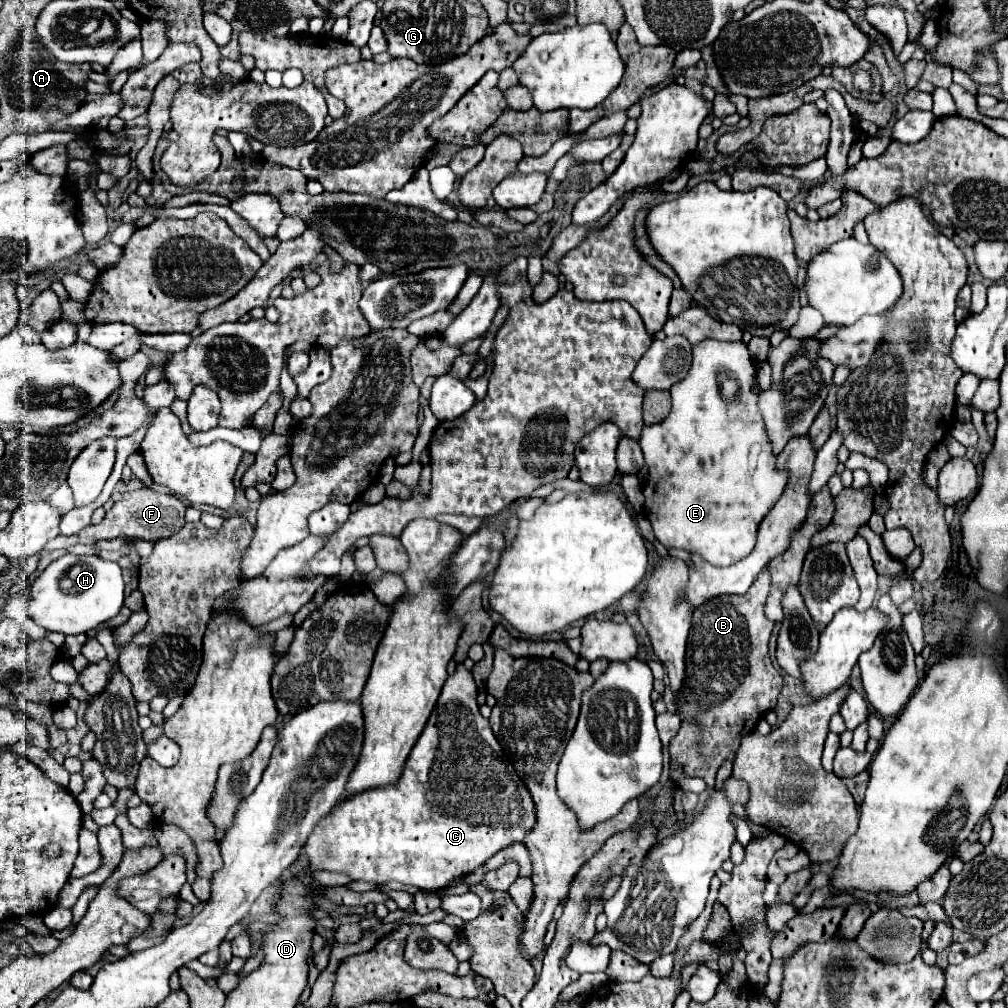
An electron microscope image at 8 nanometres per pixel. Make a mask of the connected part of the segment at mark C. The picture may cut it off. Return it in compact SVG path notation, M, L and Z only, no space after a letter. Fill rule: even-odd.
M459 664L455 674L447 678L437 706L433 708L427 726L415 742L405 766L417 772L421 784L403 770L395 784L353 794L347 800L339 802L323 820L319 820L319 824L307 838L307 844L303 846L303 852L309 858L313 870L339 872L347 874L351 880L377 884L395 880L401 884L417 886L423 892L439 892L451 886L455 880L483 866L485 860L499 850L515 842L523 844L525 834L529 834L537 822L535 802L529 794L529 788L515 772L511 760L503 758L501 744L491 732L489 720L479 714L477 686L471 672L465 670L463 664Z

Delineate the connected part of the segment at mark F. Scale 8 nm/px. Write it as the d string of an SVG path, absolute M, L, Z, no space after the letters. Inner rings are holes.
M145 488L145 490L135 490L135 492L129 492L123 496L121 502L115 502L113 508L107 512L105 520L97 525L90 524L88 528L83 529L80 533L66 537L58 535L54 539L49 540L46 545L48 550L56 550L60 547L59 540L61 541L62 549L66 549L75 544L88 544L97 543L106 540L113 540L121 538L121 540L127 540L127 542L154 542L160 538L167 538L171 536L171 532L177 532L179 526L183 526L183 518L185 518L185 510L187 506L167 494L167 492L159 492L155 488ZM93 536L93 538L89 538Z

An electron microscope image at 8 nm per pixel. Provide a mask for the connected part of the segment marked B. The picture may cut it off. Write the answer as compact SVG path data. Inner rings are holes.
M763 568L755 584L743 596L715 596L693 610L691 632L687 642L687 688L683 690L683 704L681 704L681 696L677 698L677 706L679 706L677 714L681 716L681 730L671 740L669 752L689 776L703 778L707 782L707 788L715 786L715 774L719 766L725 760L729 762L735 760L739 740L745 734L753 732L757 722L777 706L777 698L783 688L783 678L779 670L773 666L769 656L769 638L775 628L775 622L771 622L765 616L765 602L767 602L769 590L771 590L771 572L769 568ZM689 718L695 718L699 720L699 724L703 724L703 744L699 752L691 748L691 740L695 740L695 732L687 728Z

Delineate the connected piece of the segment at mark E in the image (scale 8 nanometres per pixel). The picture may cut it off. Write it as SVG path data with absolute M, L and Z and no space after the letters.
M703 340L699 344L693 346L693 364L691 370L687 372L687 376L675 384L675 388L671 388L671 398L673 398L673 406L669 416L659 422L659 424L651 424L647 428L643 428L639 444L645 456L645 464L649 468L647 480L643 484L643 494L645 494L645 514L651 520L651 526L655 530L657 540L665 546L665 548L675 548L675 550L687 550L691 556L699 556L705 562L713 564L713 566L731 566L739 560L743 560L745 556L751 554L751 550L755 548L757 542L757 528L759 522L763 520L763 516L771 510L771 506L779 500L779 496L785 490L785 484L789 480L789 472L787 470L779 470L777 468L777 456L773 454L773 446L771 440L767 436L765 430L765 422L763 416L759 412L759 394L761 388L757 384L757 368L753 364L753 358L747 350L747 346L743 342L721 342L721 340Z

